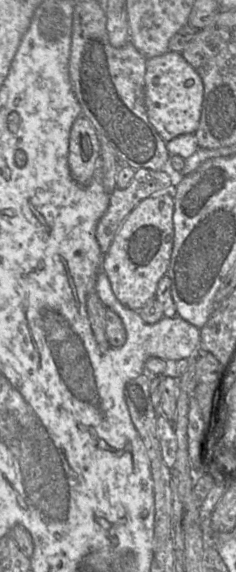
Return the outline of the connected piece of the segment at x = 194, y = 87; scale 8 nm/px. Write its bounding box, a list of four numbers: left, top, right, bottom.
[145,51,204,143]

